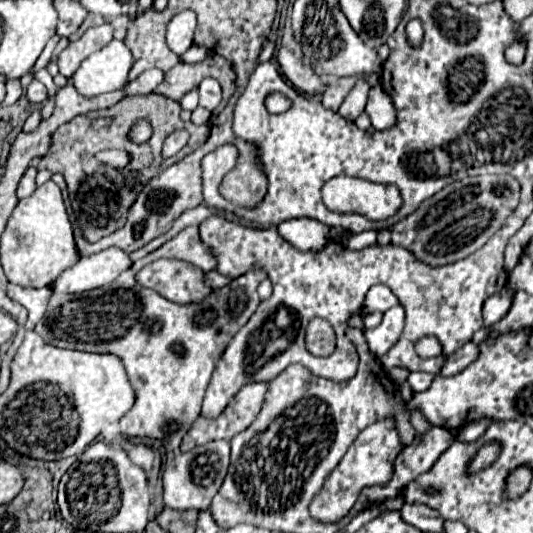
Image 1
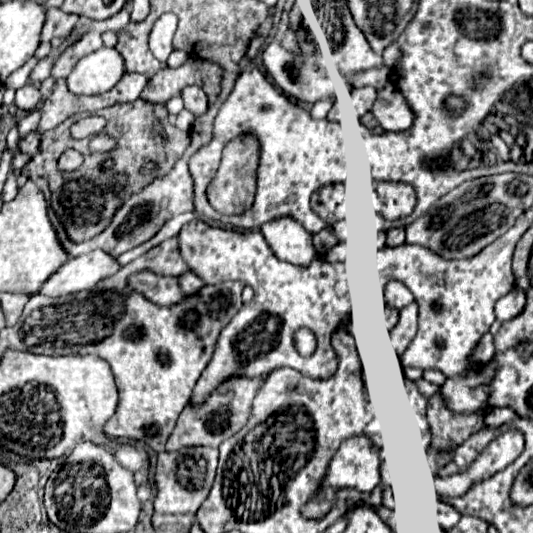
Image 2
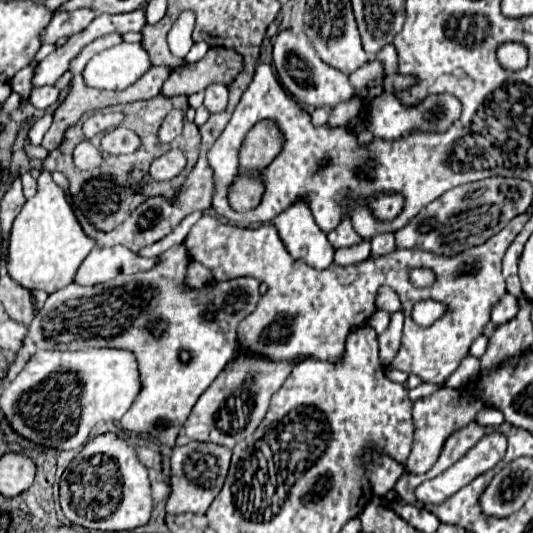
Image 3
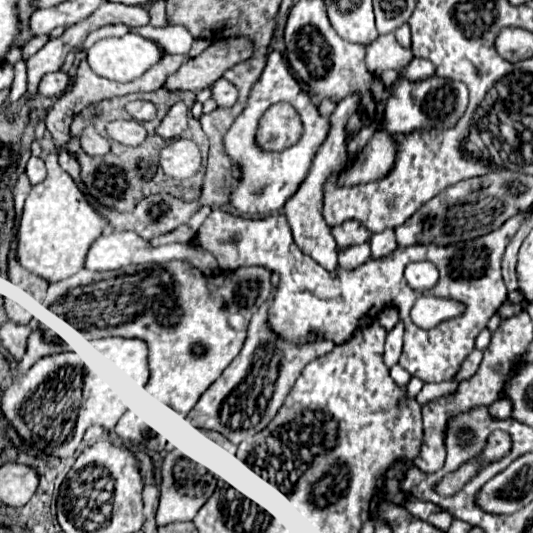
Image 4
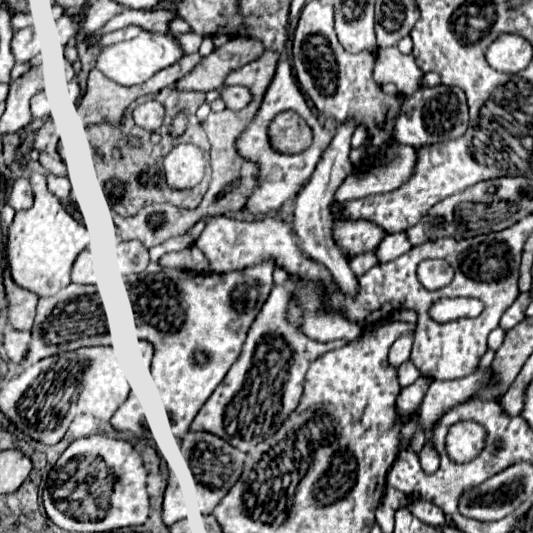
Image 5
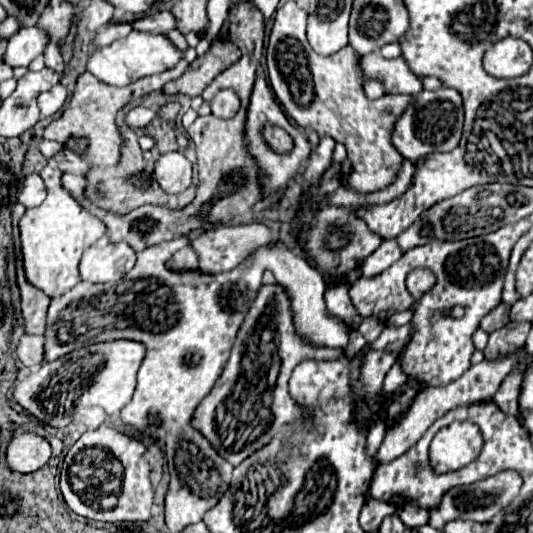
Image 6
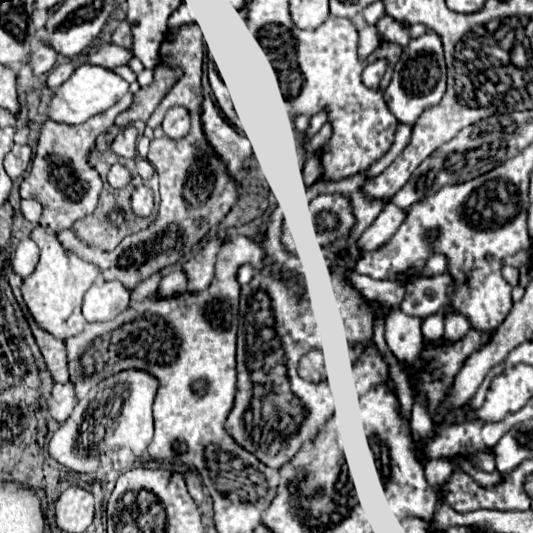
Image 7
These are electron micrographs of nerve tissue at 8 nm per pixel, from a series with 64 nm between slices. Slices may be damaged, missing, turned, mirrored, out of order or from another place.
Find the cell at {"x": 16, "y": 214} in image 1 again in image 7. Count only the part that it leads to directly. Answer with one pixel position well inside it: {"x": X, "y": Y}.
{"x": 54, "y": 293}

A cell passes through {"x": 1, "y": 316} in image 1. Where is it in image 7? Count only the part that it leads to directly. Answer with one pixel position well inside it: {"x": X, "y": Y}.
{"x": 65, "y": 399}

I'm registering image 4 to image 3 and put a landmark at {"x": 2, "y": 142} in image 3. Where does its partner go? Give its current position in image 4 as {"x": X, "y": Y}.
{"x": 6, "y": 125}

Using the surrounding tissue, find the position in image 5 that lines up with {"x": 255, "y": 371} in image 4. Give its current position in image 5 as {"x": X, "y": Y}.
{"x": 257, "y": 374}

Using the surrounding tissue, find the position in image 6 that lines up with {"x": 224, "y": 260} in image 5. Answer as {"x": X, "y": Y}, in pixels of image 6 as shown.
{"x": 215, "y": 262}

